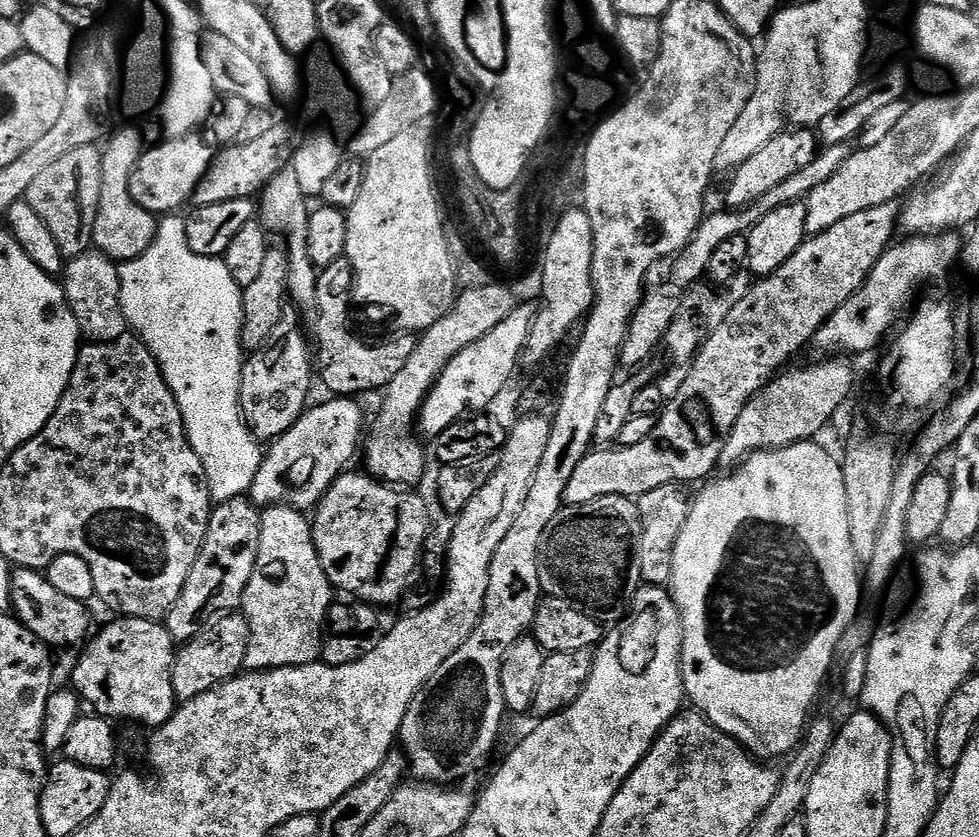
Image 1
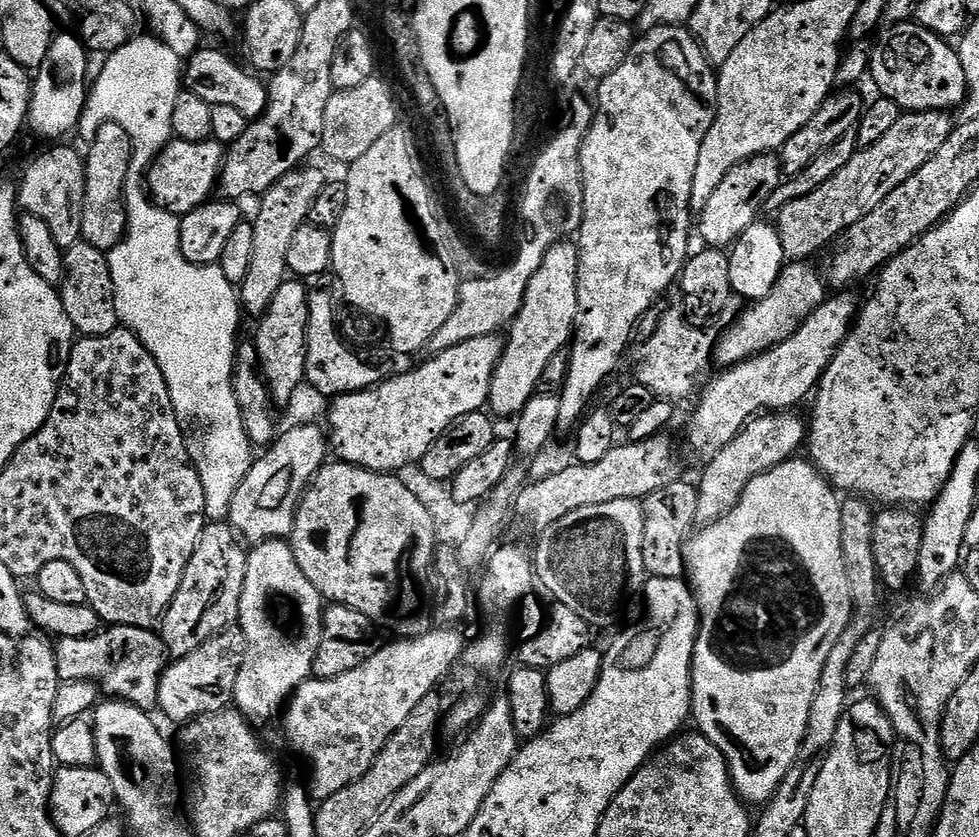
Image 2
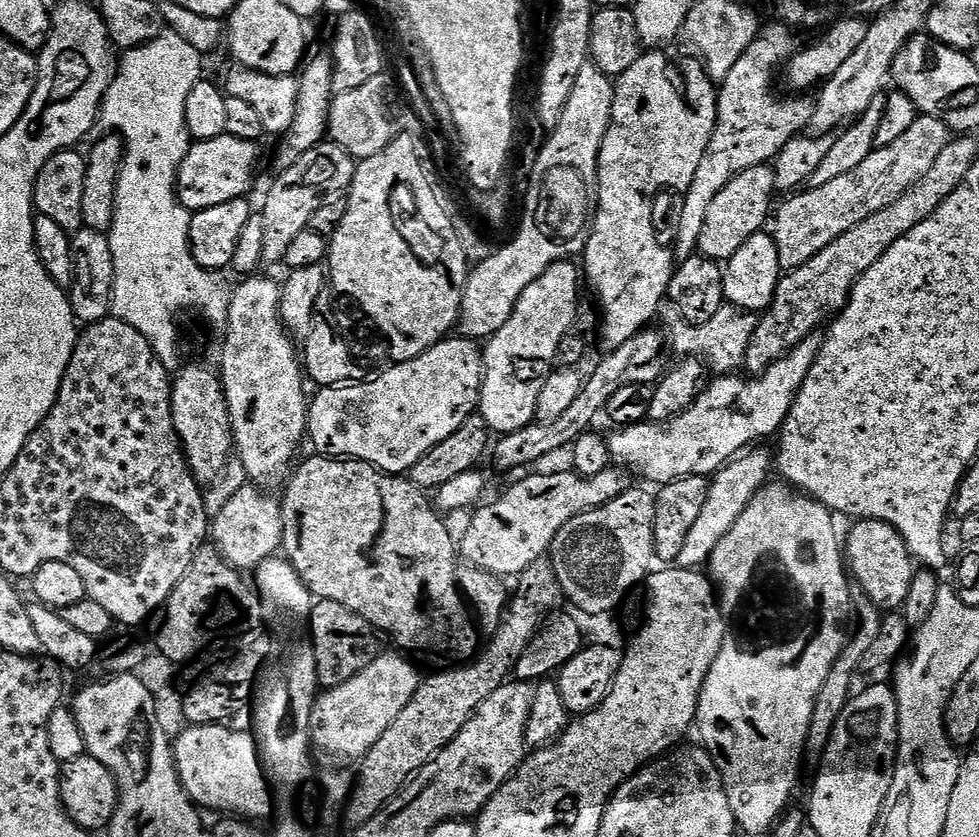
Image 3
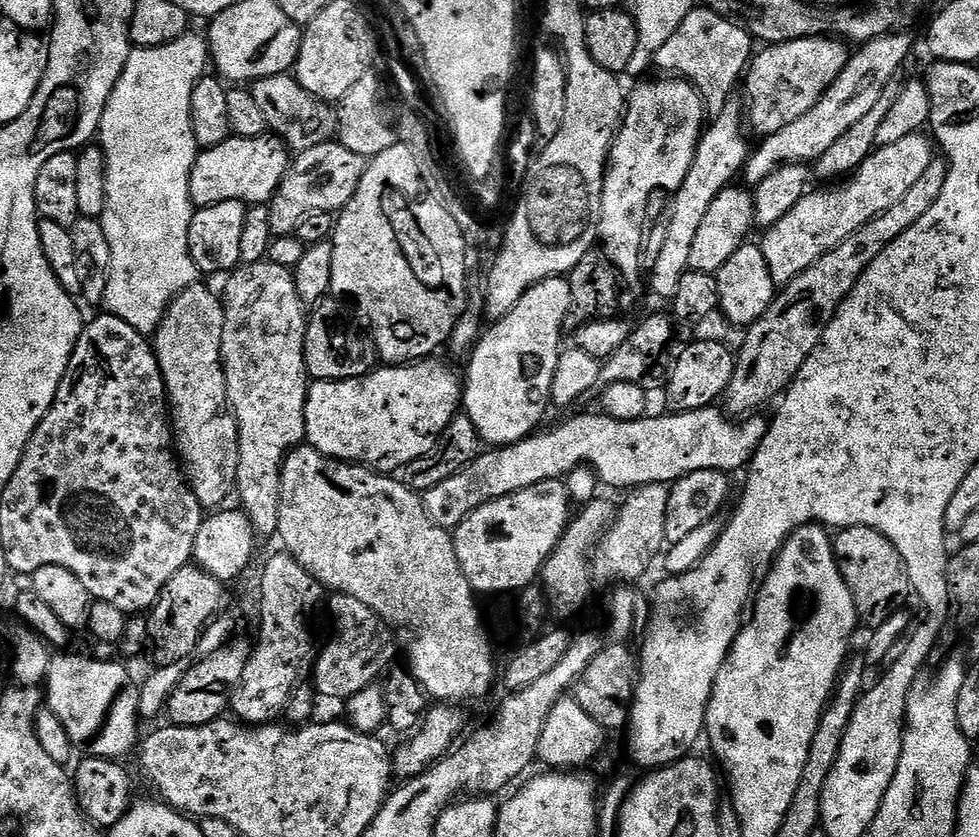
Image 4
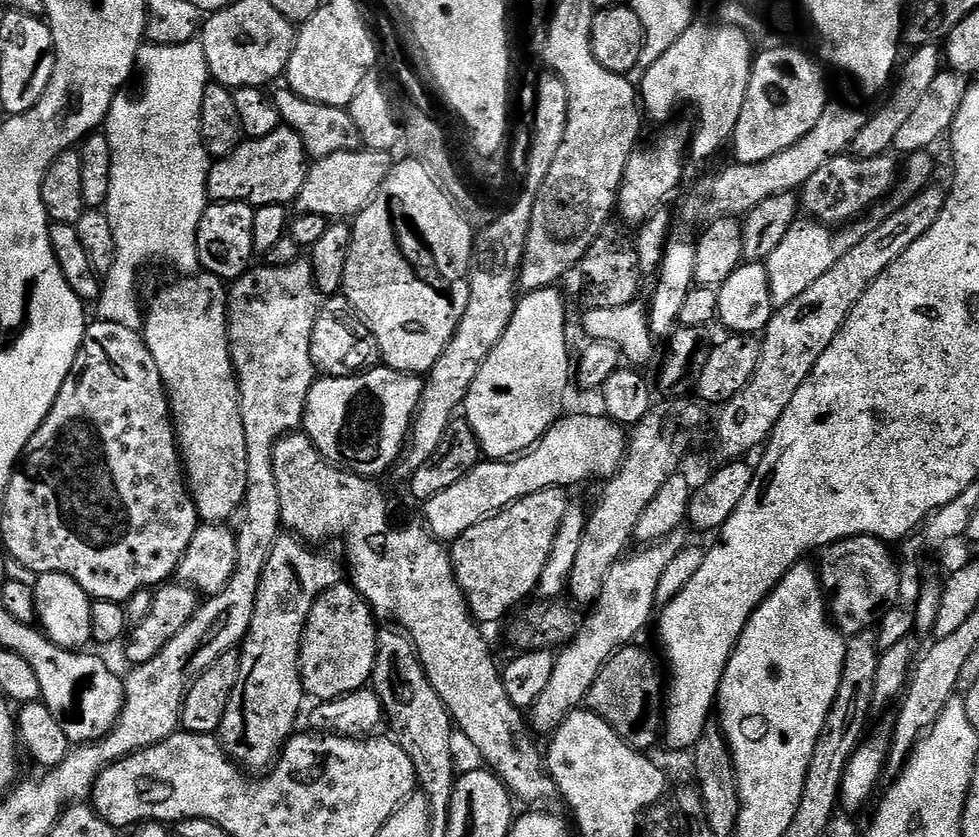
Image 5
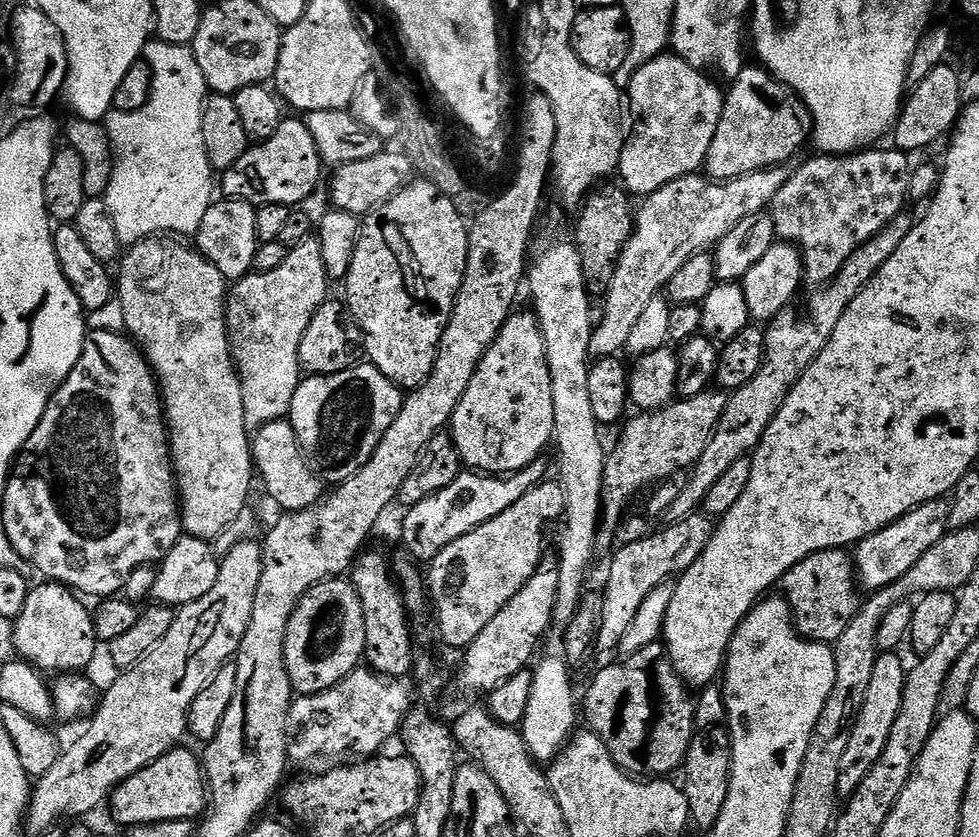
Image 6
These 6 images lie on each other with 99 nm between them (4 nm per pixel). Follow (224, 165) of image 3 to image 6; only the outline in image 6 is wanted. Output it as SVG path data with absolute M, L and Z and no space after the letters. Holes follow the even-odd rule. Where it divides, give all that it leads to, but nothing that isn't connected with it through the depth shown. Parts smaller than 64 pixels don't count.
M281 119L277 132L268 140L253 143L247 152L243 152L222 174L224 180L225 197L233 200L244 200L247 204L287 204L289 206L300 206L303 200L312 196L312 191L320 182L320 168L322 161L320 151L310 134L307 123L303 119L288 120Z

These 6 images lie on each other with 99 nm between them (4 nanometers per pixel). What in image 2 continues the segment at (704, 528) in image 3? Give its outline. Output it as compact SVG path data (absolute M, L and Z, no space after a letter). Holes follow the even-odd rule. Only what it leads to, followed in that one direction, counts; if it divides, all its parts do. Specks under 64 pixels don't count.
M776 410L763 413L753 419L742 431L724 446L718 454L712 456L702 474L702 480L697 483L699 490L698 509L695 514L697 525L712 524L724 517L738 498L745 492L746 486L758 474L773 469L793 459L799 447L803 447L807 439L807 423L792 410Z

